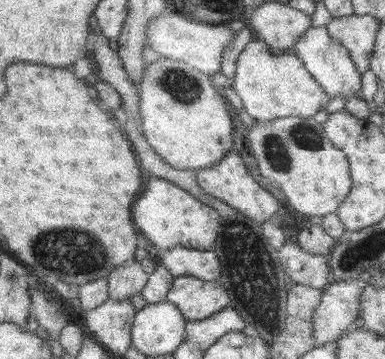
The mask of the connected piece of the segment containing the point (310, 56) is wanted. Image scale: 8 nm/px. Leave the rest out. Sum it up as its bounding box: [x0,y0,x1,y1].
[293,25,362,98]

